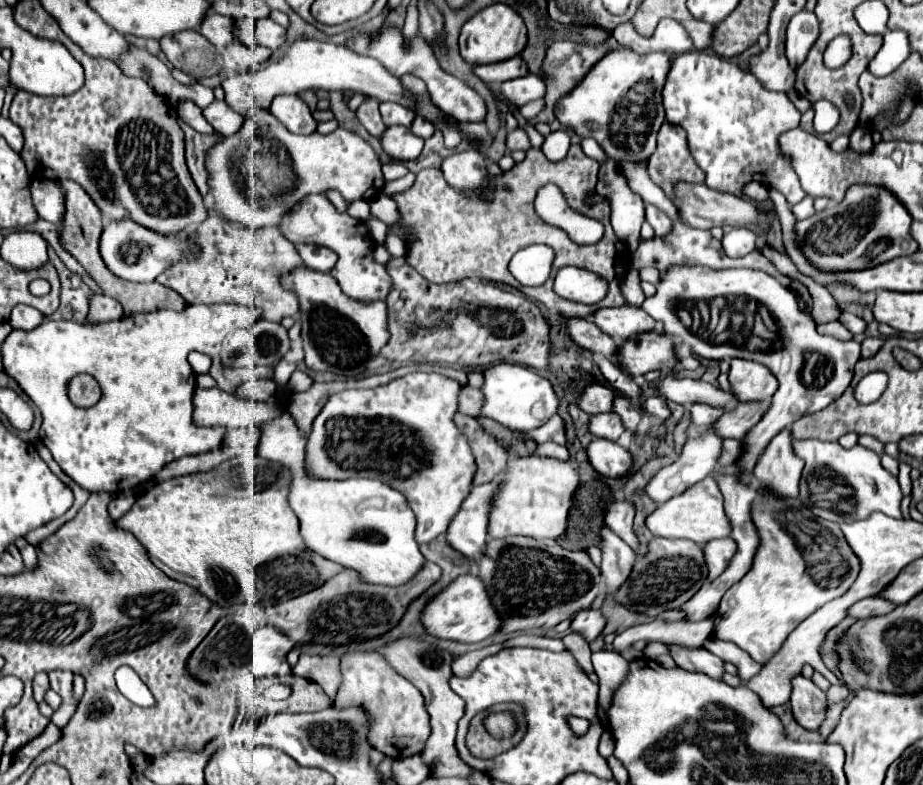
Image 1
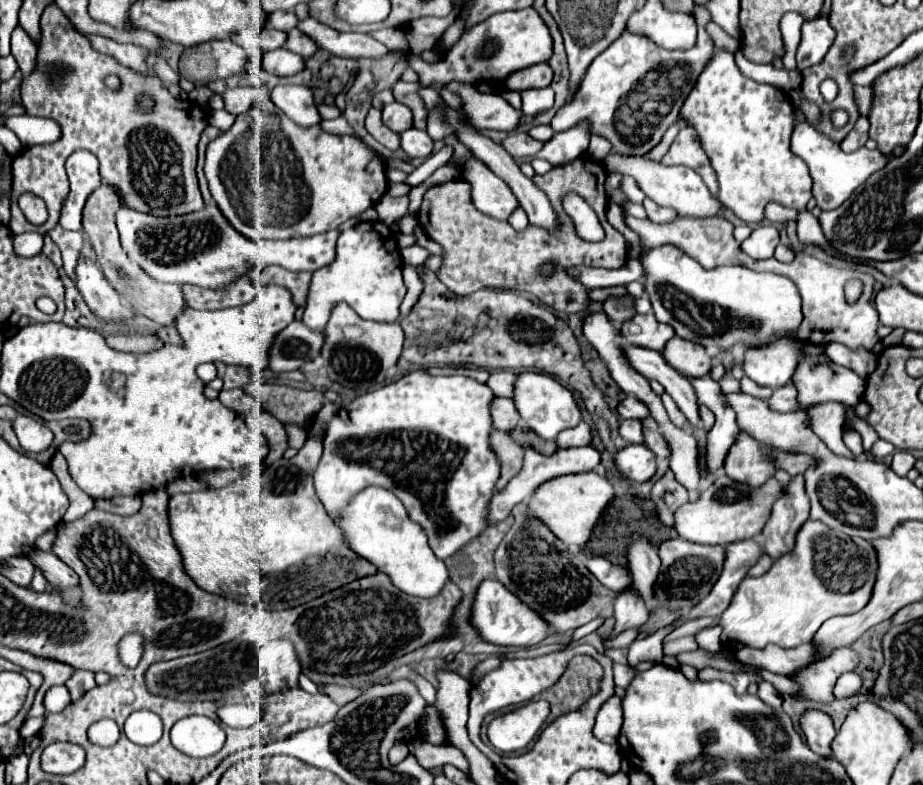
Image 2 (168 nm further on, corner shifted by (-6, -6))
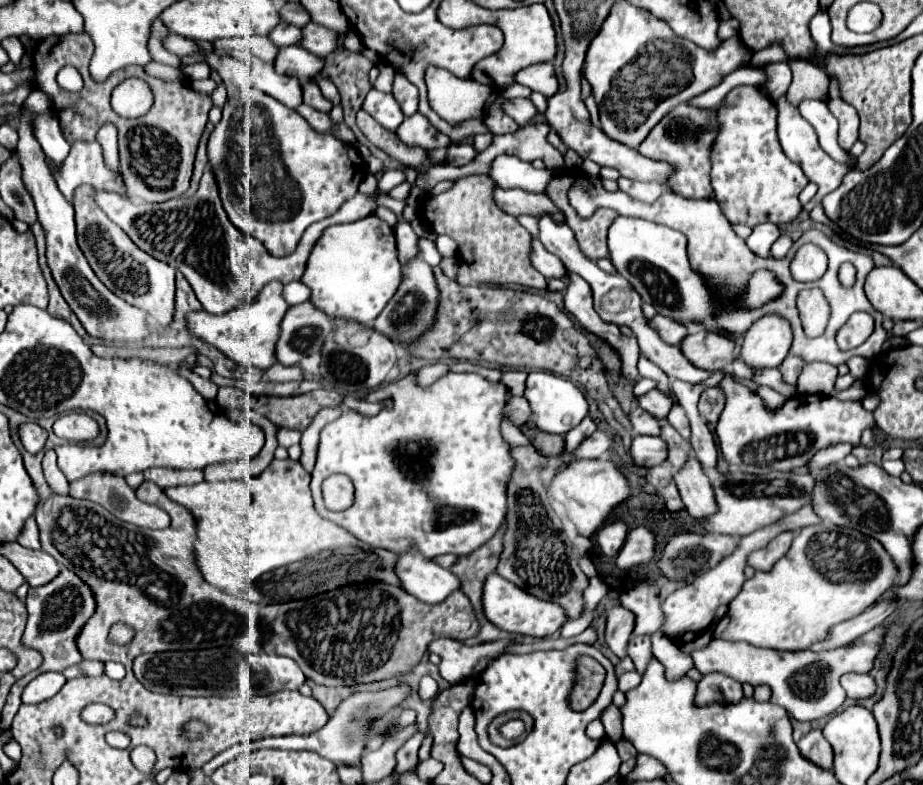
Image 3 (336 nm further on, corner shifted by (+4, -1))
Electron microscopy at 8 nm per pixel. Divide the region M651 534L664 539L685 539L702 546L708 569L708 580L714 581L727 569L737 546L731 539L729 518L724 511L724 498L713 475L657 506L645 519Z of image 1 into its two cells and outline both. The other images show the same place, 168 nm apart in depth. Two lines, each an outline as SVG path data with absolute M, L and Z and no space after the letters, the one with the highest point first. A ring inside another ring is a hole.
M713 475L705 477L680 495L657 506L645 519L645 526L654 536L674 540L685 539L701 546L712 539L730 537L731 534L729 518L724 511L723 494Z
M731 537L712 539L702 546L709 581L714 581L725 572L736 549L737 546Z

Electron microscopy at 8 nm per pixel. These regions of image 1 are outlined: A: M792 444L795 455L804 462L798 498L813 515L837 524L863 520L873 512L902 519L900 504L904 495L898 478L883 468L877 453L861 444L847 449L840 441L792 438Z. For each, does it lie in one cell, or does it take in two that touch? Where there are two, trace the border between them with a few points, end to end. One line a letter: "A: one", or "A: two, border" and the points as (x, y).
A: one

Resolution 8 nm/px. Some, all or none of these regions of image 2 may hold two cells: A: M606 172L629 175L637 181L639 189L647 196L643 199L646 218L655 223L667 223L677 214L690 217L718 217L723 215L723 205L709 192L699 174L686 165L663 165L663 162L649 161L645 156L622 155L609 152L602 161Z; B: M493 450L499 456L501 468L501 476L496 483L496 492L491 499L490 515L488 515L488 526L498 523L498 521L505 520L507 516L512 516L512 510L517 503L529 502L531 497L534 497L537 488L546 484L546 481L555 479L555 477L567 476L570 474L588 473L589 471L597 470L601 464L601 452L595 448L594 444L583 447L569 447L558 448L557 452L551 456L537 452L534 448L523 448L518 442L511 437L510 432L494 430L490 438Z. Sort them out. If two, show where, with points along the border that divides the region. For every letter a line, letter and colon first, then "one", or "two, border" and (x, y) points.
A: two, border (647, 197), (659, 204), (670, 206), (678, 213)
B: two, border (524, 448), (523, 463), (519, 474), (505, 487), (497, 491)

